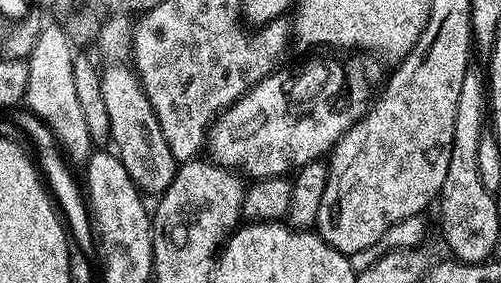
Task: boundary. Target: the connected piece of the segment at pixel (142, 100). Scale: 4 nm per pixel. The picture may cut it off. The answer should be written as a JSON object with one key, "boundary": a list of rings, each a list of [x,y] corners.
{"boundary":[[[127,16],[109,17],[100,28],[97,46],[111,61],[101,70],[101,92],[105,96],[105,109],[109,112],[111,142],[119,145],[117,153],[121,164],[125,164],[125,172],[129,172],[144,195],[158,196],[173,184],[177,163],[170,144],[165,140],[159,118],[153,112],[153,104],[149,104],[149,96],[139,82],[139,75],[128,65],[131,62],[132,33],[133,22]]]}

